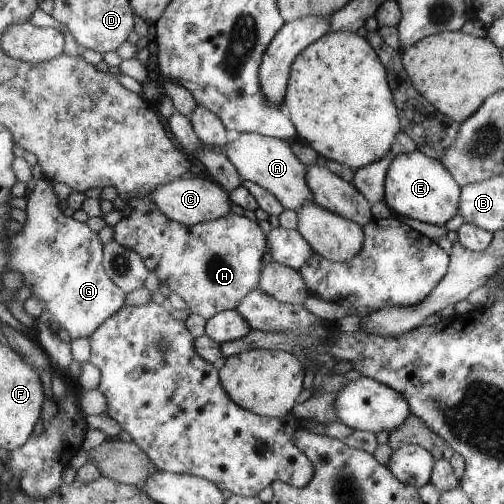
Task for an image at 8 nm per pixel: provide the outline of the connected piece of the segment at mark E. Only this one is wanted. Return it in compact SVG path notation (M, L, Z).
M419 149L409 154L396 155L386 178L385 203L392 215L401 215L421 222L447 224L460 214L462 186L452 172L440 161Z

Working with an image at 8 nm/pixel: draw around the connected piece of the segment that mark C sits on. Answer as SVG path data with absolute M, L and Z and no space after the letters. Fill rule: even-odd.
M207 178L175 179L171 183L157 187L157 190L149 197L154 200L155 206L170 219L189 226L212 221L238 211L232 202L230 192L219 183L215 184Z

